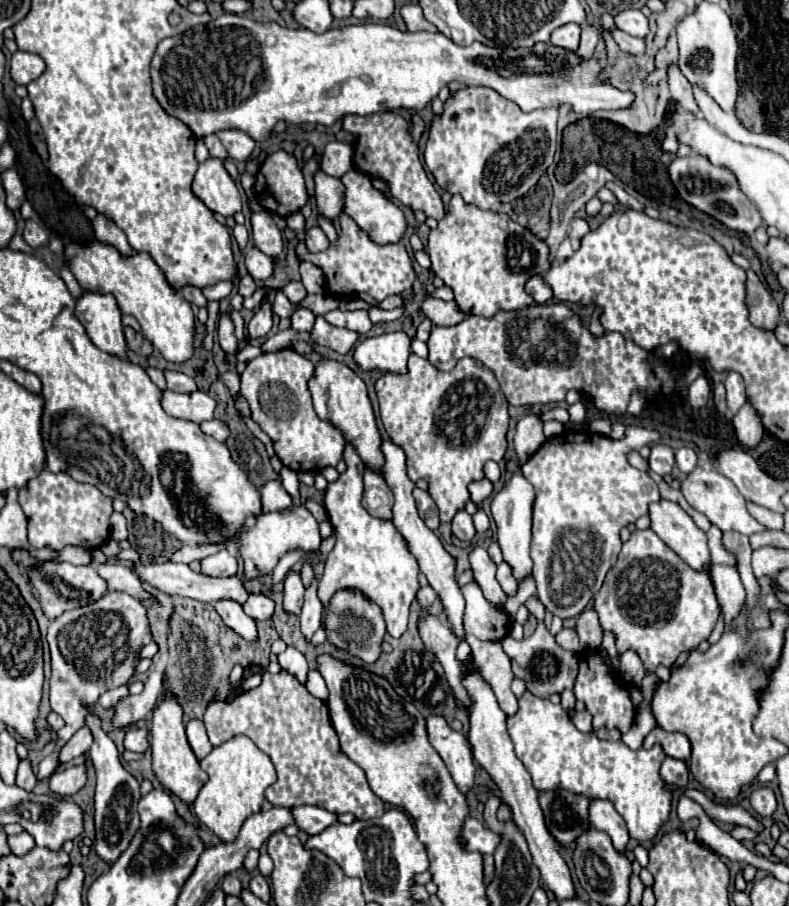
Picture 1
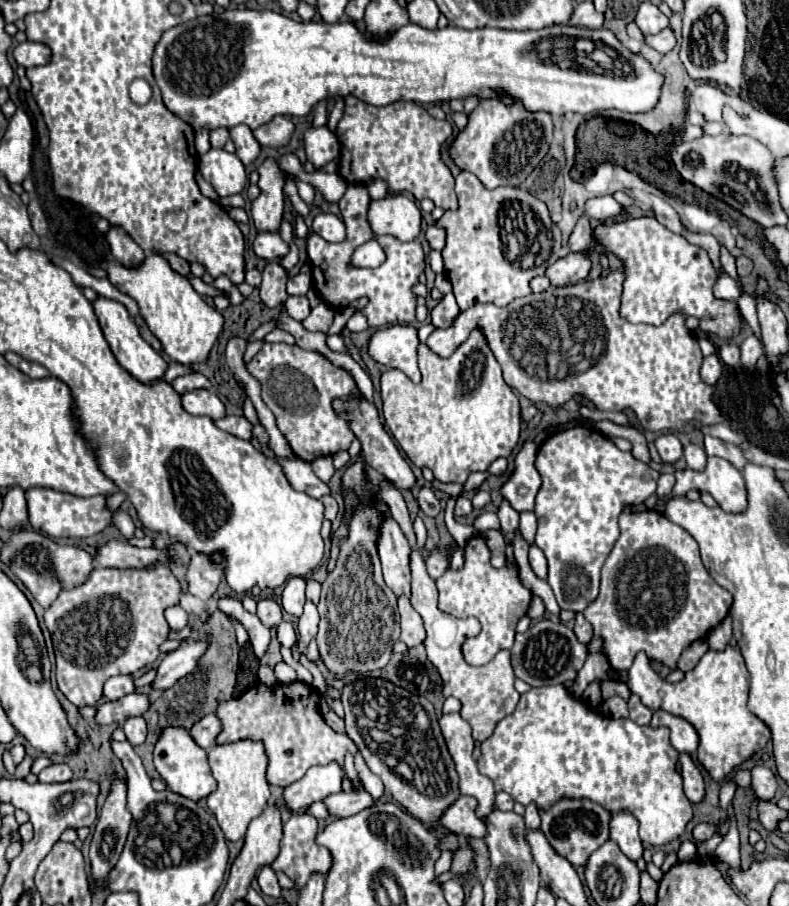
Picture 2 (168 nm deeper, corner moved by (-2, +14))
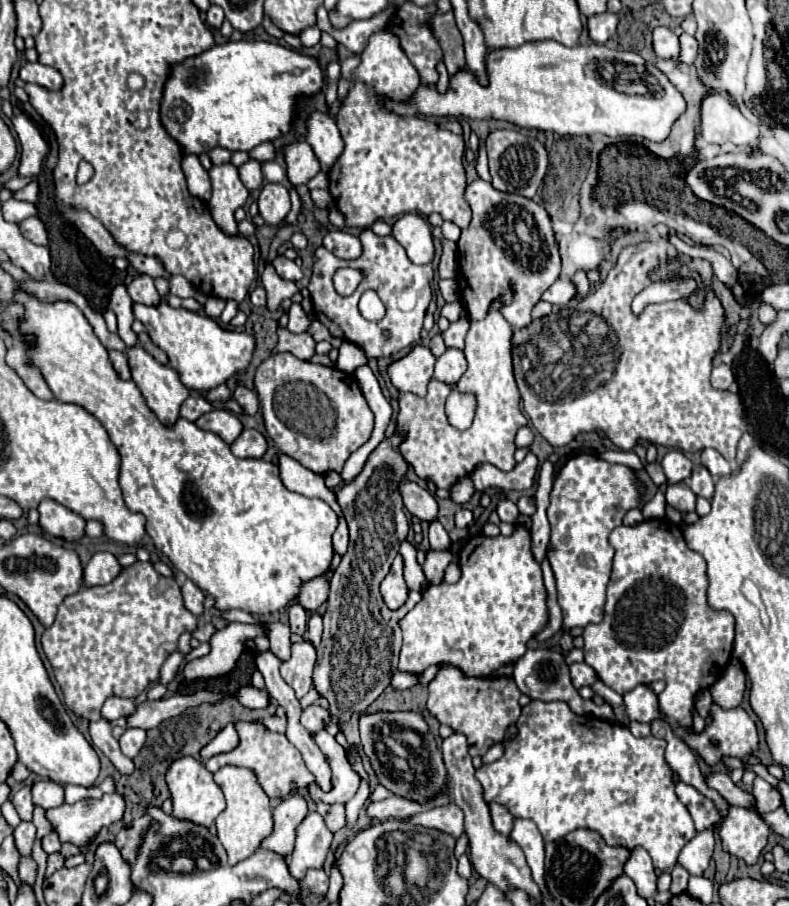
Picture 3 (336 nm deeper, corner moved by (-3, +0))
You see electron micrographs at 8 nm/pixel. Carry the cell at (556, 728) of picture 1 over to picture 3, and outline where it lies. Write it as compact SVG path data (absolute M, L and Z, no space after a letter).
M530 700L522 708L516 722L516 736L504 740L504 754L492 764L476 770L476 778L484 788L486 802L504 804L516 818L532 820L544 842L558 840L576 828L598 830L612 846L642 846L658 870L676 866L680 850L696 836L694 822L674 792L674 772L666 766L666 740L646 736L636 738L626 726L612 724L594 716L574 714L566 702Z

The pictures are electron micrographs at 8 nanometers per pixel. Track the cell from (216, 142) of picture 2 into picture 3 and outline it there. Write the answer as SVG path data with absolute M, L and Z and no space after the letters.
M212 148L212 150L208 152L212 164L224 164L224 162L230 162L230 154L232 154L232 152L226 150L226 148Z

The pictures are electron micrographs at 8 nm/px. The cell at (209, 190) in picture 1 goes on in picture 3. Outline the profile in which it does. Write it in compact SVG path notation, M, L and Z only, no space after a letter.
M222 164L212 166L208 174L212 182L212 198L208 202L212 218L226 234L238 234L234 210L244 206L248 200L248 190L238 178L238 168L232 164Z

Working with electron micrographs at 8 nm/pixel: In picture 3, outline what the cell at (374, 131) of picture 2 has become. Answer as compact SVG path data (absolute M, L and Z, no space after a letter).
M378 30L370 36L368 46L360 54L360 66L354 70L354 84L348 92L348 98L344 100L344 106L340 108L336 116L338 130L344 140L344 152L328 172L330 176L330 194L338 206L338 210L346 218L346 226L356 228L368 228L376 220L394 218L398 214L416 212L428 216L430 212L438 212L444 220L454 222L458 228L468 228L470 224L470 206L464 200L464 188L466 188L466 174L464 174L464 138L456 136L448 130L438 130L434 122L428 122L418 116L402 118L390 112L384 112L378 104L380 96L388 96L394 101L409 100L416 86L420 84L418 70L414 70L414 64L406 58L406 52L402 50L398 36L390 30Z

